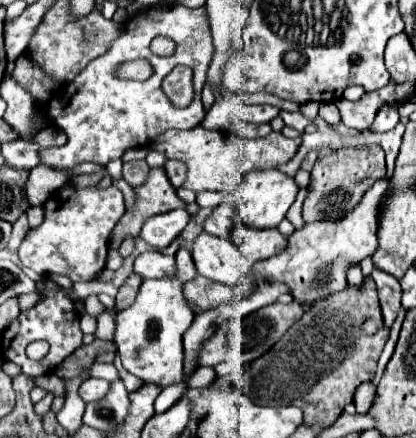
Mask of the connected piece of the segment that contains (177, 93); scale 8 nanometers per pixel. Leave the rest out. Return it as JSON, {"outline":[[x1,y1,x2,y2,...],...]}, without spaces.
{"outline":[[186,66,174,68,162,82,162,90,166,96,180,106,180,102,190,102,192,100,192,70]]}

